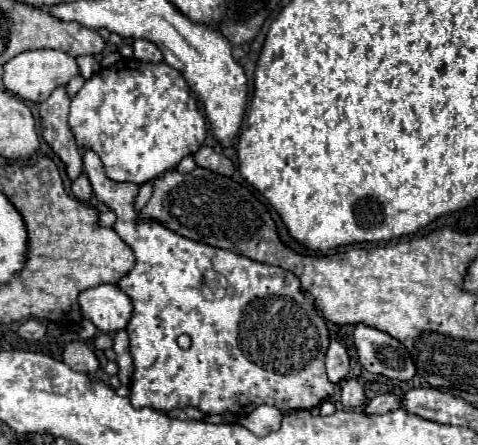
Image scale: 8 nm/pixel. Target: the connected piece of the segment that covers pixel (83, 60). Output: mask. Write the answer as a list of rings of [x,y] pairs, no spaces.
[[[91,55],[77,57],[75,61],[77,61],[77,65],[79,65],[79,73],[81,73],[85,79],[93,77],[93,75],[99,71],[99,63],[97,63],[97,61],[95,61],[95,57],[91,57]]]

